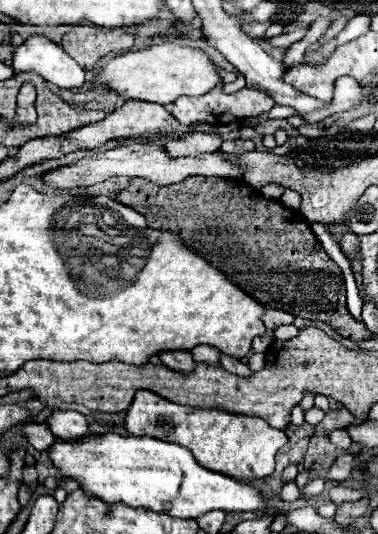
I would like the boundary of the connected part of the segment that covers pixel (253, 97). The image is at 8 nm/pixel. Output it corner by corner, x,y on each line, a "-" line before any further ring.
218,83
218,87
210,89
208,93
200,95
200,97
180,97
174,101
174,109
172,115
182,123
182,125
194,125
194,123
210,123
210,125
224,125
224,123
234,123
234,121
242,121
248,117
260,117
268,113
274,107
275,101
264,91
258,89
240,89
236,93
224,93
222,91
222,83

